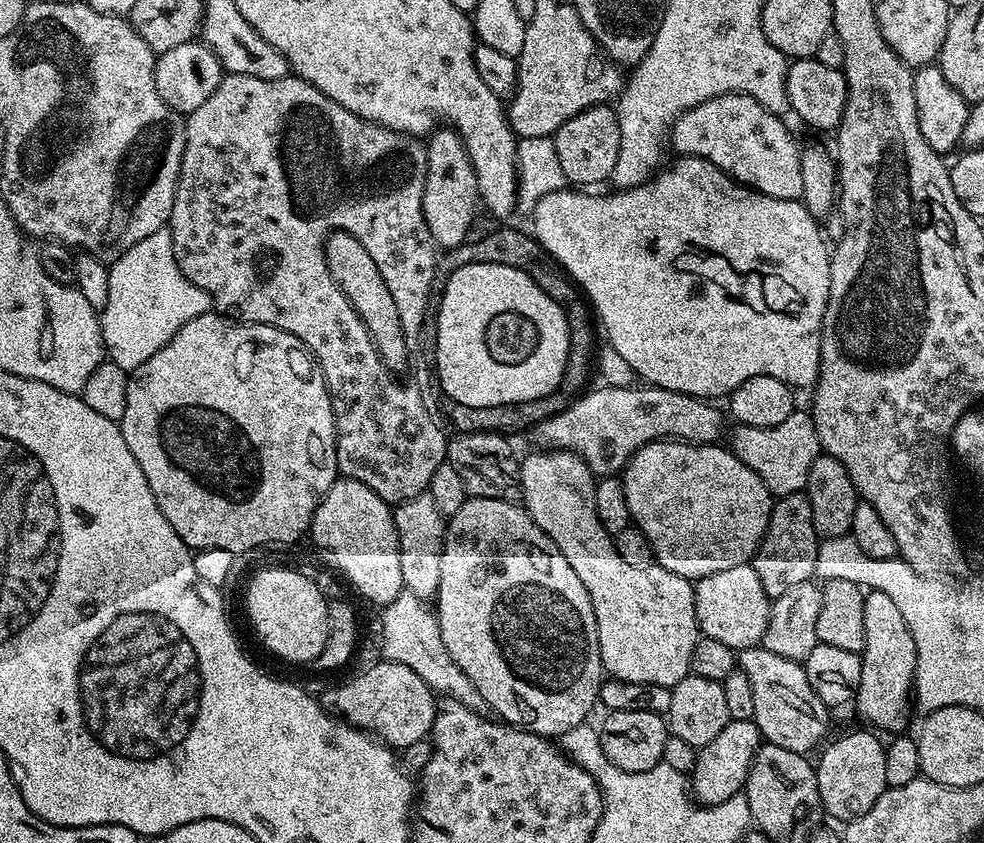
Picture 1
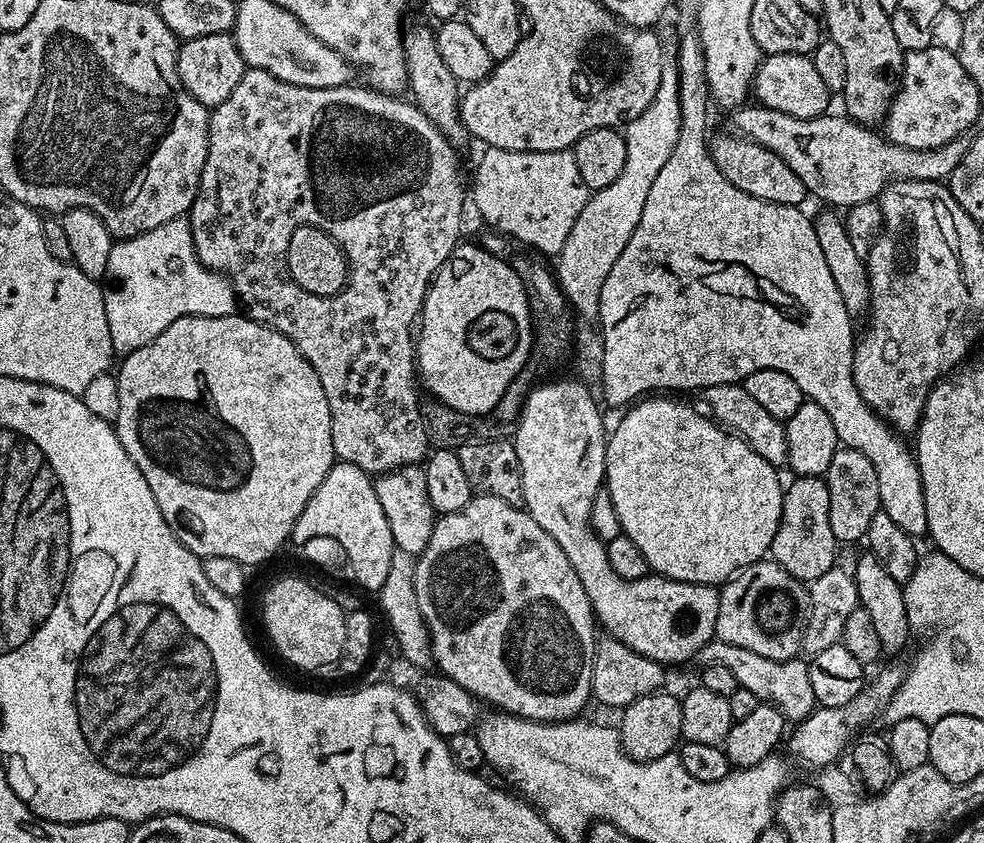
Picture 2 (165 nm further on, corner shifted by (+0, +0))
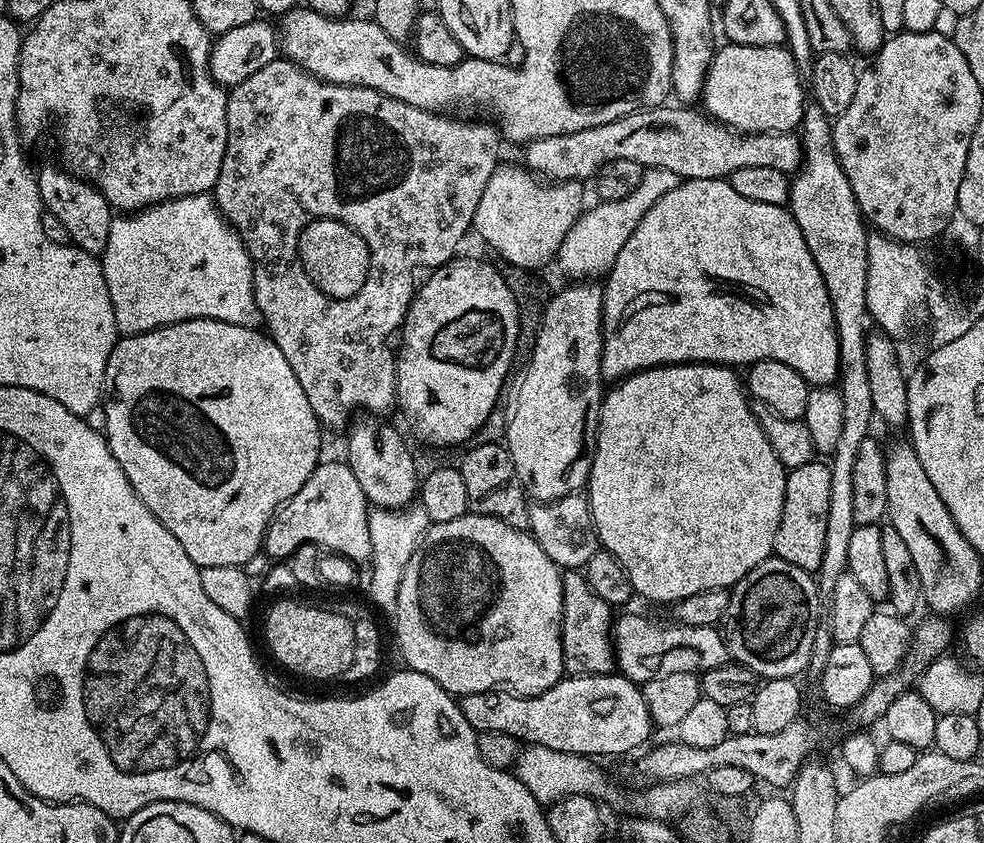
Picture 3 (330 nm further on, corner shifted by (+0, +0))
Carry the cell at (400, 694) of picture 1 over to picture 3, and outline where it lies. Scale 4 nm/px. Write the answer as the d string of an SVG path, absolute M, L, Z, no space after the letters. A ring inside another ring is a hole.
M619 674L565 675L563 680L550 686L550 690L541 696L479 692L459 697L458 703L466 722L470 722L477 733L494 731L510 734L510 738L525 745L541 744L550 750L589 758L624 756L632 751L635 753L649 743L648 735L654 732L641 685Z

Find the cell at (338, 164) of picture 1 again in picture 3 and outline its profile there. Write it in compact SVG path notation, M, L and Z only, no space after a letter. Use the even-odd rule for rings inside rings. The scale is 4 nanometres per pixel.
M278 58L258 74L250 74L246 82L228 92L228 109L226 110L226 154L222 158L222 170L218 170L218 182L214 189L216 207L219 208L225 220L231 224L233 230L240 235L240 240L252 259L252 273L254 274L254 298L259 319L264 320L263 327L272 341L286 354L286 362L290 362L290 370L294 370L294 378L298 378L306 399L310 401L310 410L318 417L321 425L328 428L349 427L348 415L351 412L364 414L388 414L396 404L396 394L390 394L388 386L388 355L382 348L382 340L393 339L394 333L388 328L388 320L396 320L403 325L404 315L416 297L418 279L416 271L419 268L431 270L441 268L457 255L463 235L472 227L474 210L478 210L478 198L482 198L482 190L486 190L486 182L495 174L500 160L500 144L502 137L495 123L467 124L464 120L451 120L451 115L437 114L418 110L414 106L406 106L406 102L398 102L378 90L370 90L362 86L349 84L325 84L317 76L310 75L300 65L287 58ZM316 219L336 219L352 227L366 243L372 246L369 255L369 274L365 285L353 297L345 300L332 300L310 280L306 270L299 260L299 234L304 227Z

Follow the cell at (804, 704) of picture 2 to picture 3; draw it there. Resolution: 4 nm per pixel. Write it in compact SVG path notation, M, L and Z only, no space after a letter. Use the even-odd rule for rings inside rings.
M624 616L612 625L612 651L619 675L644 685L650 678L662 678L675 672L703 674L714 666L729 663L728 644L716 626L686 626L675 622L659 624L644 616Z

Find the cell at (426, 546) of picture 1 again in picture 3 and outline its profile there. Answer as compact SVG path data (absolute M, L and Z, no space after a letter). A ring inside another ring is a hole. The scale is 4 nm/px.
M368 416L364 422L355 424L347 433L348 456L346 462L350 470L354 470L354 478L358 478L358 486L362 486L362 494L366 494L369 505L377 508L407 508L417 499L418 496L418 475L415 468L413 449L408 449L404 436L392 424L387 424L387 419Z

